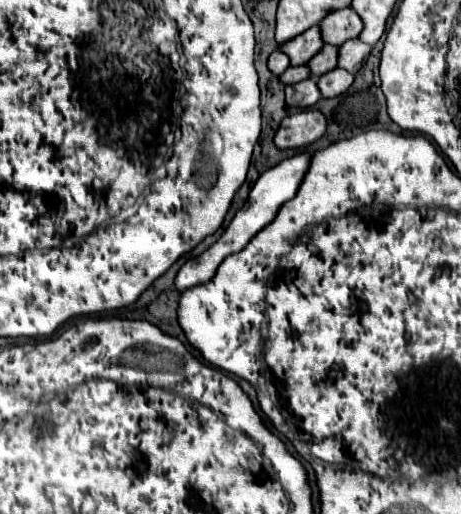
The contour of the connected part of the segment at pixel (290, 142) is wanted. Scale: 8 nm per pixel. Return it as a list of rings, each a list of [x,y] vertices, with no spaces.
[[[305,109],[281,121],[281,127],[275,133],[275,145],[281,149],[305,147],[323,137],[325,131],[327,117],[319,109]]]

